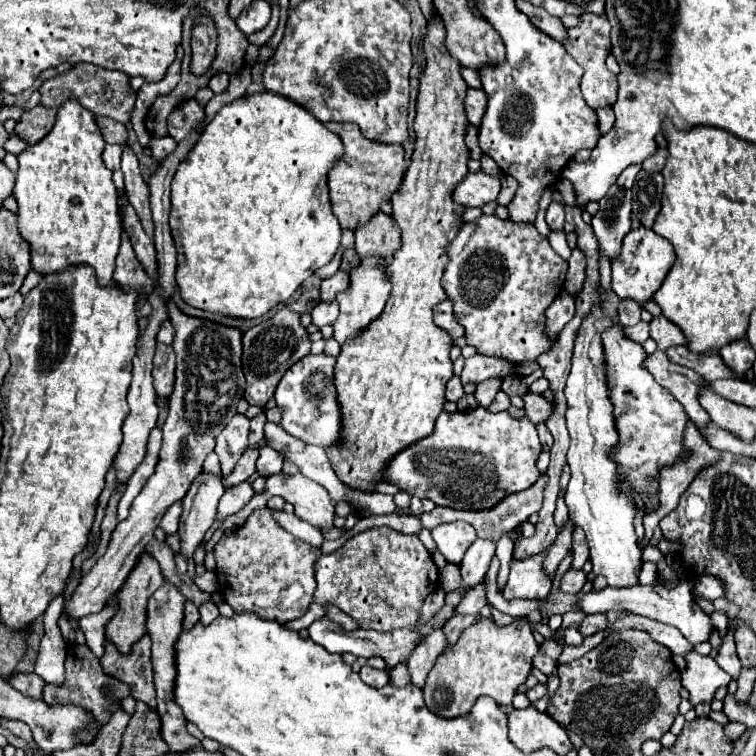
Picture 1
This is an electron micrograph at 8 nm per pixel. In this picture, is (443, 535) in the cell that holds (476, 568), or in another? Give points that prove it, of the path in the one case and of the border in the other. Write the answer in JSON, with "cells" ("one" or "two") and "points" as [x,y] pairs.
{"cells":"two","points":[[459,565],[460,561],[464,558],[465,552],[469,549],[469,546],[471,546],[471,544],[473,544],[473,542],[478,537]]}

